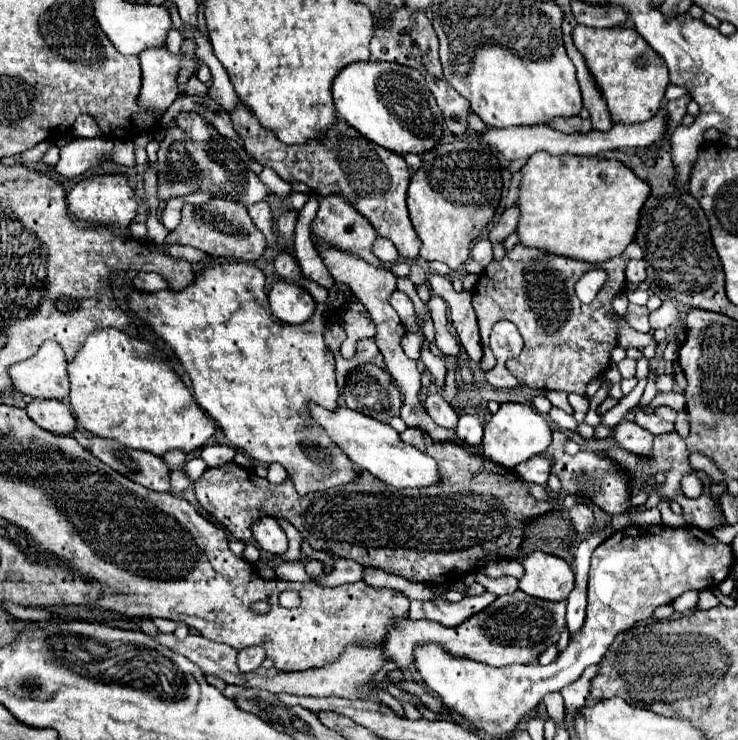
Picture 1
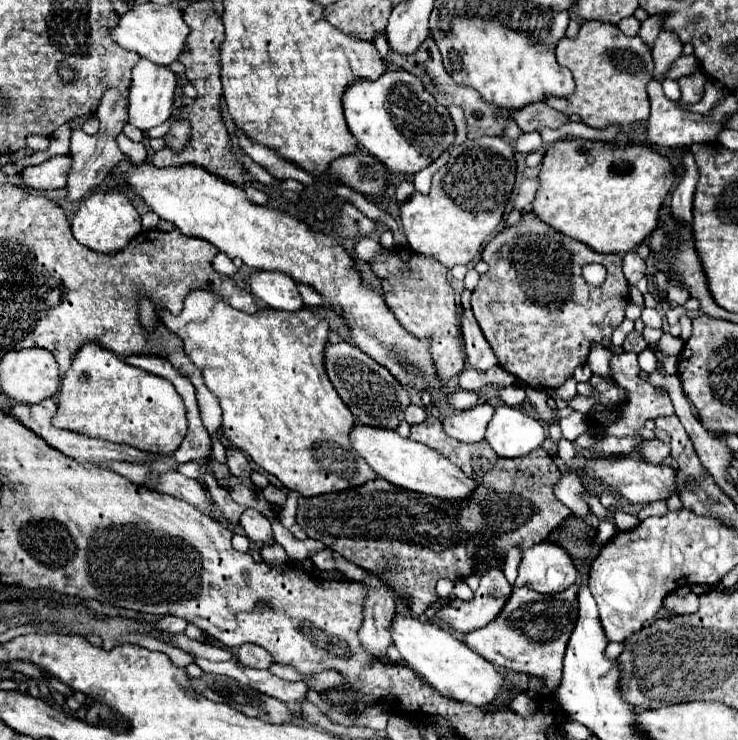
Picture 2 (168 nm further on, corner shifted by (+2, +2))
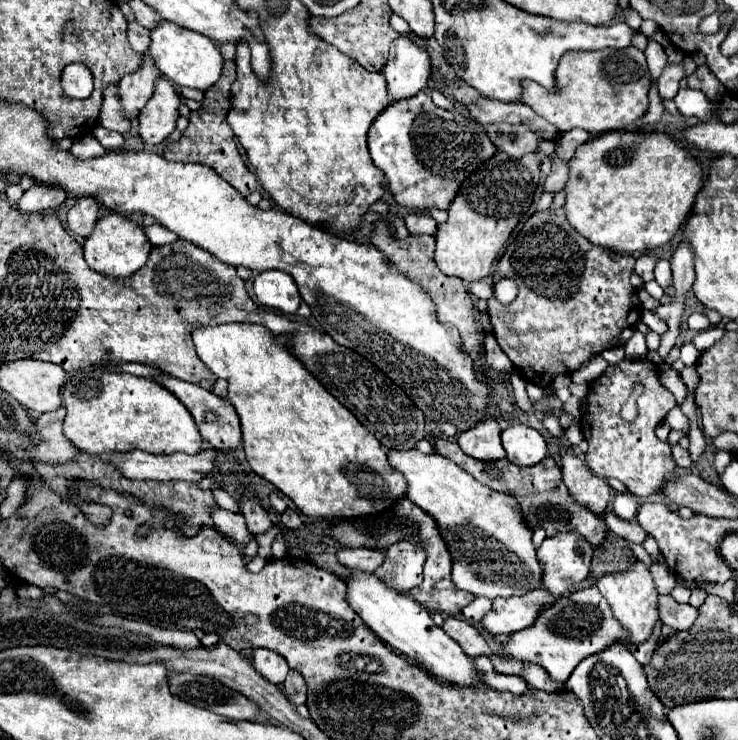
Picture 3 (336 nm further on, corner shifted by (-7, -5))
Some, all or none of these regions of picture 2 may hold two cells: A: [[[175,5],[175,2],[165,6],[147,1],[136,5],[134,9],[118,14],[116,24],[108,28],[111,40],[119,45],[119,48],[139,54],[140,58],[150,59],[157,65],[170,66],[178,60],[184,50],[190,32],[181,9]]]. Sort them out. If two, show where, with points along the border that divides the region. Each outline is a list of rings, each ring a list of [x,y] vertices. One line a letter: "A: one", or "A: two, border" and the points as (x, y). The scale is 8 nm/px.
A: one

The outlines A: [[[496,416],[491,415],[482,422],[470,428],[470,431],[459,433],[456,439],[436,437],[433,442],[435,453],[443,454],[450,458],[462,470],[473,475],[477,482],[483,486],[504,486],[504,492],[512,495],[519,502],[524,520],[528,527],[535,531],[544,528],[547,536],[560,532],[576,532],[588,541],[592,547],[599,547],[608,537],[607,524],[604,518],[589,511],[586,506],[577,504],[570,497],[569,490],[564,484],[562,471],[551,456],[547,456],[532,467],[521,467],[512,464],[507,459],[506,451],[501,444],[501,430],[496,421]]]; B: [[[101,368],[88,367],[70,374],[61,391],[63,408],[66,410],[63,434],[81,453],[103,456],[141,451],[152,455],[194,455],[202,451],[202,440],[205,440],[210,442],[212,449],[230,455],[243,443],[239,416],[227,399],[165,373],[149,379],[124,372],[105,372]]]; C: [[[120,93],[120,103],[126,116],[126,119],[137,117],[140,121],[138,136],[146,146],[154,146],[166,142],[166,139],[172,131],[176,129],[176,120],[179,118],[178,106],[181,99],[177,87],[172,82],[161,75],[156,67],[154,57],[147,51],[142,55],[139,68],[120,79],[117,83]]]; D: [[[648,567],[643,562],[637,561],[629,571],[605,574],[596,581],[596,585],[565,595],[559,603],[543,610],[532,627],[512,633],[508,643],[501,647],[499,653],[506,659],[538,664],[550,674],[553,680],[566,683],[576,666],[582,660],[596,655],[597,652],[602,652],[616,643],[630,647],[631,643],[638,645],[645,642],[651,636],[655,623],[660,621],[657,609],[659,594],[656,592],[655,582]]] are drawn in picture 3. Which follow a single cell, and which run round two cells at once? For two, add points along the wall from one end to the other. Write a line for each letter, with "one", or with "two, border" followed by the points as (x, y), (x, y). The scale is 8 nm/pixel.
A: two, border (456, 439), (457, 444), (475, 459), (484, 461), (506, 459)
B: two, border (153, 378), (186, 408), (203, 439)
C: two, border (161, 75), (156, 80), (151, 95), (136, 116)
D: two, border (596, 585), (610, 606), (613, 615), (627, 631), (631, 642)

